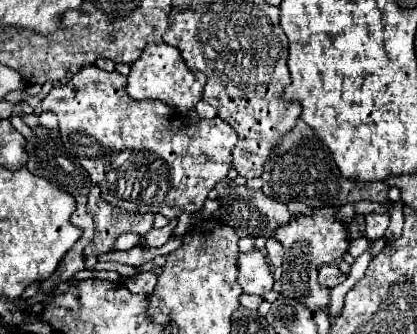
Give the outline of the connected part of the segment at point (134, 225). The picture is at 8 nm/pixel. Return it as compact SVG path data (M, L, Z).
M92 185L90 193L88 193L88 213L94 219L94 239L92 243L84 249L84 255L102 255L102 253L110 253L112 245L116 243L116 239L122 233L134 233L134 235L144 235L152 229L154 223L154 213L144 213L144 215L136 215L136 213L128 213L124 209L116 209L112 205L108 205L102 195L100 195L100 187Z

